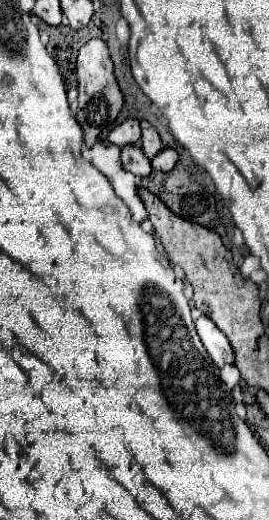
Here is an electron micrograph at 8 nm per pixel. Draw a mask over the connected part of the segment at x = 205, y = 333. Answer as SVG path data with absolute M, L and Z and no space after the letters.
M201 316L197 322L197 334L203 342L203 346L207 348L209 356L213 358L213 362L223 368L225 364L233 364L235 362L235 354L233 354L233 348L227 340L227 336L207 318L207 316Z

